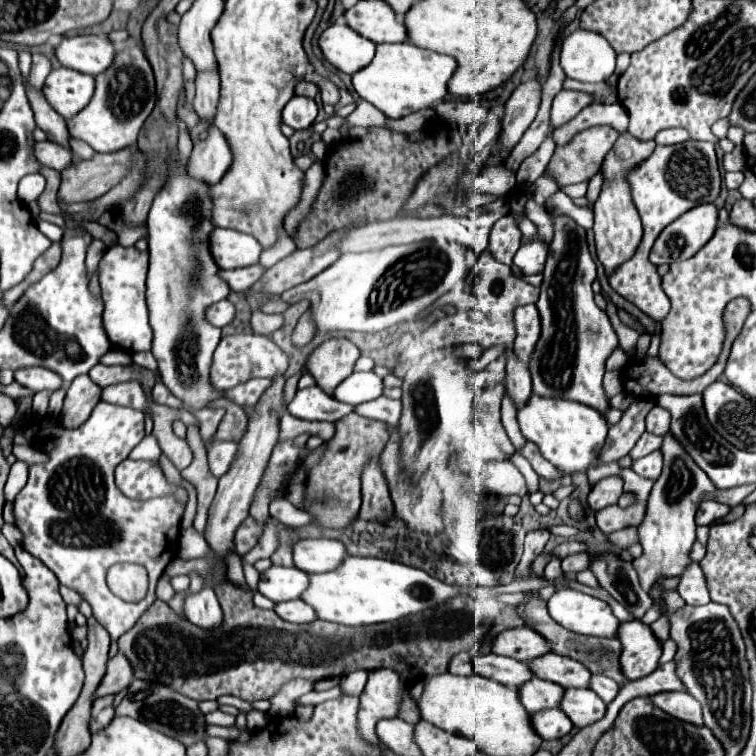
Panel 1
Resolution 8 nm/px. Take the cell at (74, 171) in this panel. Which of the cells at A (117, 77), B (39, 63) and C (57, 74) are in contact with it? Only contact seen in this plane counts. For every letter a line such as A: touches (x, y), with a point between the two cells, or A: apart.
A: touches (116, 150)
B: apart
C: apart

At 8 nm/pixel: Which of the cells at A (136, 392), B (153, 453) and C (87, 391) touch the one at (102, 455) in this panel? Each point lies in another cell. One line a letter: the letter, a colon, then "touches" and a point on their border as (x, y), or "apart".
A: touches (122, 405)
B: touches (134, 446)
C: touches (81, 423)

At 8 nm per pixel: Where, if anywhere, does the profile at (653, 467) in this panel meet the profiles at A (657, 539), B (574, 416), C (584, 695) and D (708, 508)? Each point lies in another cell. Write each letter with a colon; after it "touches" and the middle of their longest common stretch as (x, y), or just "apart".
A: touches (662, 465)
B: apart
C: apart
D: apart

